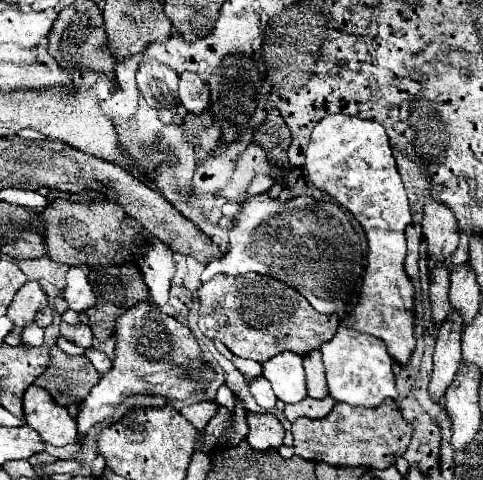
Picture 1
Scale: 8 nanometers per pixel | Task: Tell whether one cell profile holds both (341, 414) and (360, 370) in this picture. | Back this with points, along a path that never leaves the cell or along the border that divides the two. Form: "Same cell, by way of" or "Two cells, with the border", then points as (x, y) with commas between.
Two cells, with the border (336, 402), (347, 403), (358, 407), (376, 408), (377, 406), (380, 406), (387, 398), (394, 398), (397, 400)

